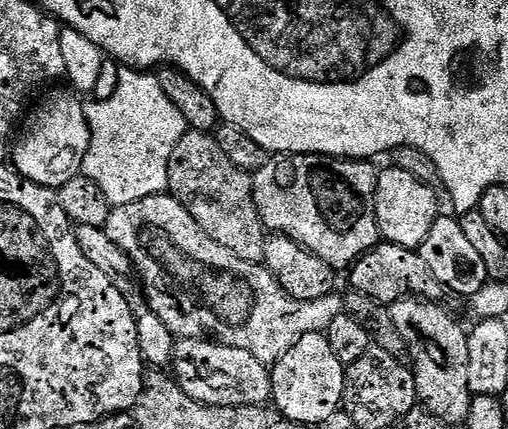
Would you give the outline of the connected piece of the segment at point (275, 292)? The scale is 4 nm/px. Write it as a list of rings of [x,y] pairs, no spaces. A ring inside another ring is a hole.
[[[225,248],[221,252],[221,264],[225,264],[223,275],[225,283],[228,284],[226,291],[233,295],[233,299],[219,300],[217,312],[213,312],[217,320],[209,320],[209,324],[213,324],[209,332],[217,332],[216,343],[247,350],[255,354],[255,358],[259,358],[259,362],[266,366],[272,366],[279,358],[283,358],[283,354],[287,354],[287,350],[291,350],[291,346],[295,346],[295,342],[299,342],[303,334],[325,332],[331,326],[331,322],[335,322],[335,318],[339,318],[346,311],[344,302],[337,294],[322,294],[318,300],[298,300],[297,297],[290,296],[268,267],[243,262]]]

